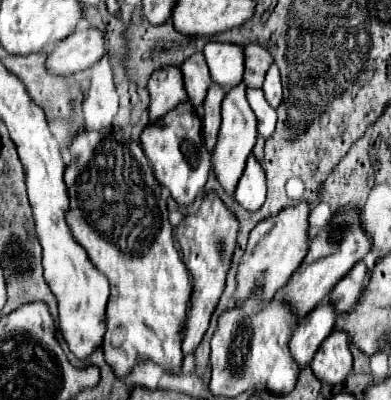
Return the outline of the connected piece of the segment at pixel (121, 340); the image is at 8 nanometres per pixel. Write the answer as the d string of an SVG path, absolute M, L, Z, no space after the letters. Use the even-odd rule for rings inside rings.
M100 129L100 131L84 131L80 133L80 137L76 135L74 137L74 143L70 145L70 153L72 153L72 163L66 167L66 185L68 185L68 191L70 191L70 213L68 213L68 225L72 229L72 235L74 239L88 251L88 257L90 261L94 263L94 267L106 275L108 283L110 283L110 299L108 299L108 307L106 307L106 333L104 333L104 343L102 343L102 351L104 351L104 357L106 357L106 363L110 363L116 371L116 375L126 381L128 375L132 373L134 365L138 363L146 363L146 361L152 361L156 365L160 365L162 369L166 371L172 371L176 367L182 365L184 361L184 353L182 353L182 333L184 333L184 327L186 327L186 315L188 315L188 309L190 309L190 297L192 297L192 277L190 277L190 271L186 269L184 261L180 259L180 253L178 249L174 247L174 227L170 225L168 221L168 209L166 209L166 199L162 197L162 187L158 185L158 181L154 179L154 173L152 173L152 167L146 159L146 155L142 153L140 145L132 139L126 139L124 137L124 131L122 129Z

